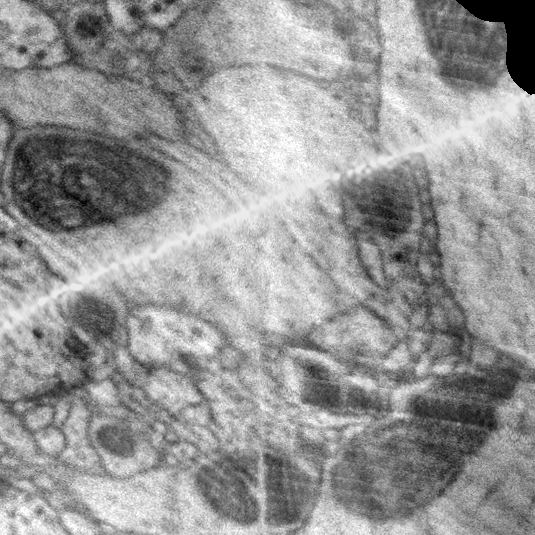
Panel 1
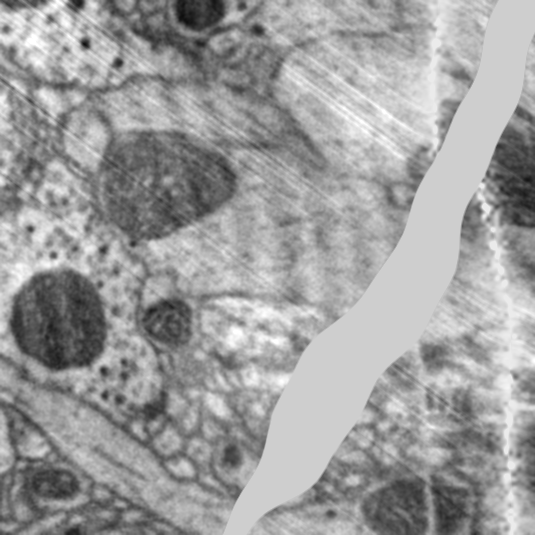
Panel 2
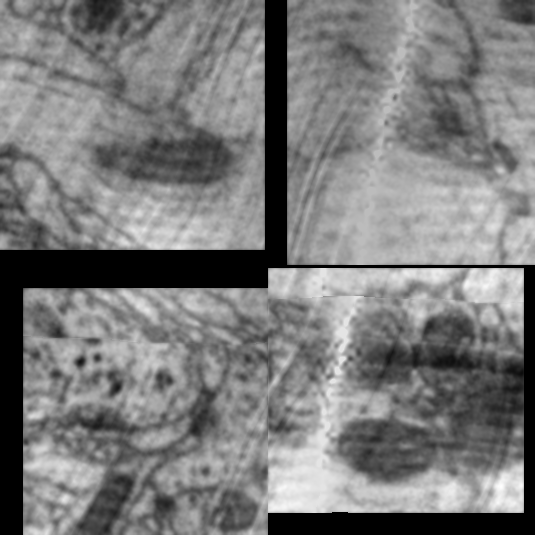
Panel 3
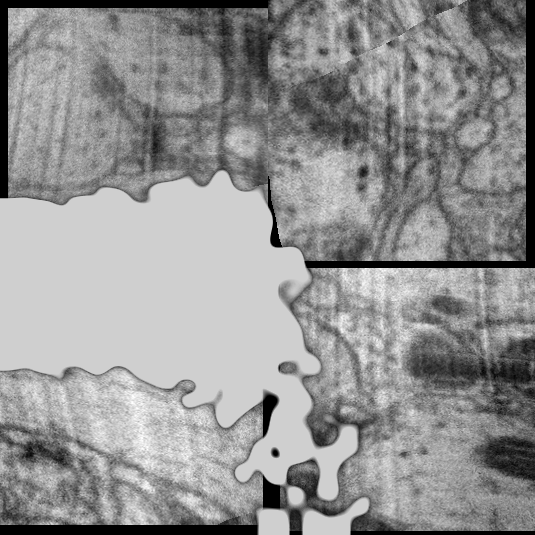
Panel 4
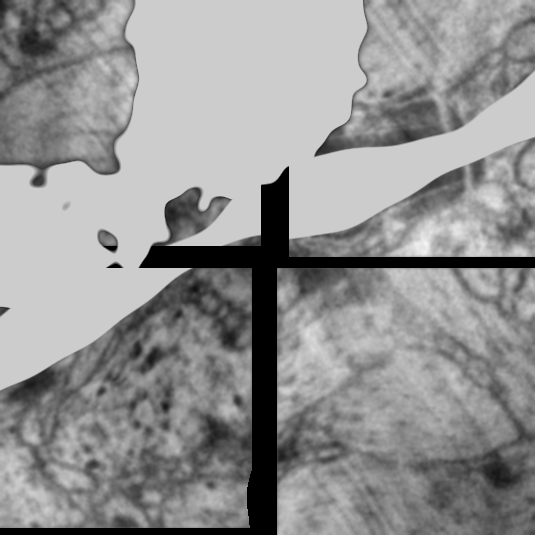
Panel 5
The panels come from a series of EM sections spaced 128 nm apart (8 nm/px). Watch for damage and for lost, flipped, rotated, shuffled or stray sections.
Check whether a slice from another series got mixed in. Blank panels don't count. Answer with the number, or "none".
none

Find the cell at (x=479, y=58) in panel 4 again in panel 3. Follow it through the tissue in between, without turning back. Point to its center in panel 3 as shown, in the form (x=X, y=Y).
(x=39, y=200)

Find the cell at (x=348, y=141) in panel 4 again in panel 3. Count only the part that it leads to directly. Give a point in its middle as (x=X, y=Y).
(x=43, y=456)

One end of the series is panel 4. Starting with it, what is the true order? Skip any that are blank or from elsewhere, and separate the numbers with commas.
4, 5, 3, 1, 2

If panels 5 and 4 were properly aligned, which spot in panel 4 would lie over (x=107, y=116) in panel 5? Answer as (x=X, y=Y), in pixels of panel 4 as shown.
(x=53, y=394)

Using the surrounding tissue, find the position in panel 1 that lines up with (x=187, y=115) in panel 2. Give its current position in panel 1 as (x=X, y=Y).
(x=109, y=116)

